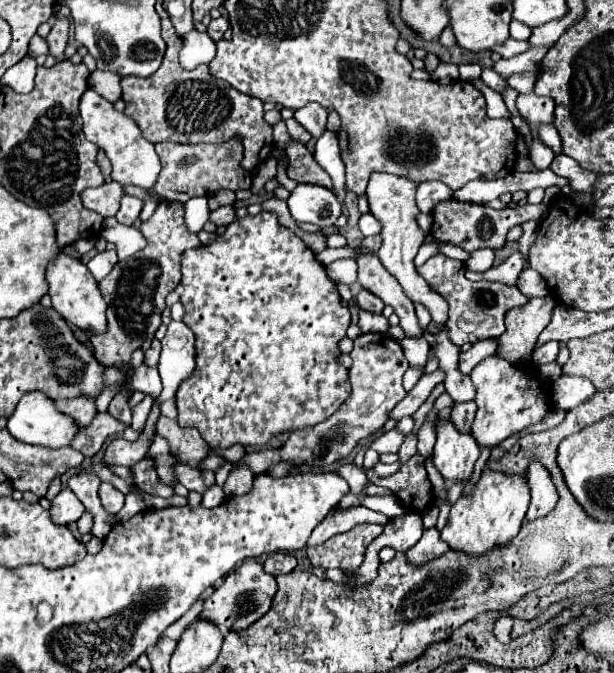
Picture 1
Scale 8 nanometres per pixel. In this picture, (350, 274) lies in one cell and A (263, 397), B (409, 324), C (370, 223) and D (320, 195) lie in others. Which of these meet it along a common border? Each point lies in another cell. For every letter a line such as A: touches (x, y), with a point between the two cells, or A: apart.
A: touches (329, 277)
B: touches (357, 268)
C: apart
D: apart

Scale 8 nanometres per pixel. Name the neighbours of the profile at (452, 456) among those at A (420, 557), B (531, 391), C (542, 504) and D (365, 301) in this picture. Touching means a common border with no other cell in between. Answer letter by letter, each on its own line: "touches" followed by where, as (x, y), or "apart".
A: apart
B: touches (476, 443)
C: apart
D: apart

